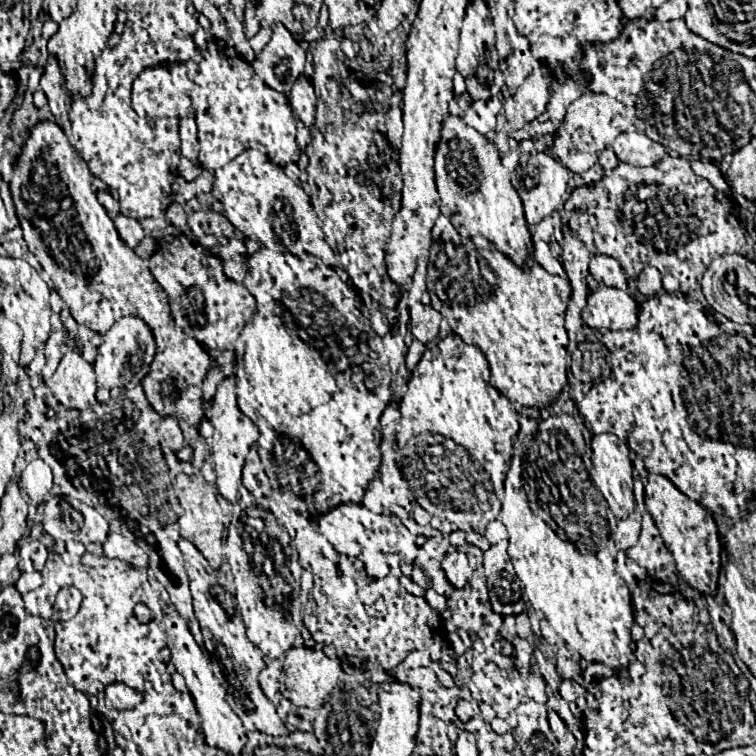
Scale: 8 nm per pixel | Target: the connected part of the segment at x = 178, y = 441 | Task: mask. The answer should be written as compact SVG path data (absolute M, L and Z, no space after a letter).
M163 416L161 420L161 426L159 426L159 432L165 440L165 444L171 448L171 450L181 450L185 446L183 442L183 434L181 434L181 428L179 428L179 422L175 420L175 416Z

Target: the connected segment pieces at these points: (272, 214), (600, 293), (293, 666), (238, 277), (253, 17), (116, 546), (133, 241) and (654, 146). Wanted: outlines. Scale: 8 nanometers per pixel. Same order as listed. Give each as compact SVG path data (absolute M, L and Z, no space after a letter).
M243 150L229 164L215 170L213 176L213 196L223 204L225 218L249 240L277 252L307 252L327 266L335 264L335 254L323 240L321 220L311 208L307 192L293 178L285 176L285 172L273 164L263 150Z
M599 286L587 296L587 306L583 308L583 322L589 328L609 328L625 330L635 328L639 322L637 304L631 296L615 286Z
M305 646L289 648L285 658L281 660L281 668L283 668L283 672L287 674L287 680L289 680L287 688L283 690L283 696L289 698L291 702L295 702L297 706L305 706L305 708L321 706L321 702L335 688L339 674L341 674L337 660L327 658L325 654L321 654L321 650L313 650L313 648L305 648Z
M223 262L223 276L227 276L227 280L233 280L233 282L241 282L245 272L243 272L243 266L241 264L235 264L235 262Z
M247 8L243 16L243 26L245 26L245 36L251 38L257 34L259 30L259 18L257 18L257 12L255 8Z
M111 532L107 536L107 540L103 542L103 554L107 558L119 558L127 564L137 566L137 568L147 568L145 550L135 540L123 538L121 534L115 534L115 532Z
M117 216L115 218L115 228L121 236L121 240L129 246L129 248L135 248L143 238L145 238L145 232L141 228L141 222L135 220L135 218L127 218L127 216Z
M639 130L623 132L623 136L617 136L613 150L621 162L631 166L651 166L665 156L665 148Z

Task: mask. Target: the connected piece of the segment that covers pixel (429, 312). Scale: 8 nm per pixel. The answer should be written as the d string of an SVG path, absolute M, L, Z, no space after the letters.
M415 302L409 306L409 330L411 334L427 344L429 340L433 340L439 332L439 322L441 322L441 314L437 310L433 310L429 304L421 304L421 302Z

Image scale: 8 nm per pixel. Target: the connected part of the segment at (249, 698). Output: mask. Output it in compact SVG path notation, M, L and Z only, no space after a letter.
M181 540L179 548L181 548L183 558L187 562L187 576L189 576L189 582L191 582L193 608L195 608L195 616L197 616L197 622L199 622L201 632L203 632L205 650L209 652L209 656L213 660L217 660L221 664L223 688L239 704L239 706L233 706L233 708L237 708L237 716L241 718L243 726L249 732L257 730L257 732L263 732L267 736L287 734L287 728L283 726L283 722L277 716L275 702L271 702L263 694L263 690L259 688L257 676L265 668L265 662L263 662L261 650L255 644L251 644L251 640L247 640L247 636L245 636L245 628L243 628L243 622L241 622L239 608L237 608L235 592L229 592L219 582L219 572L211 570L207 560L199 554L199 550L191 542Z

